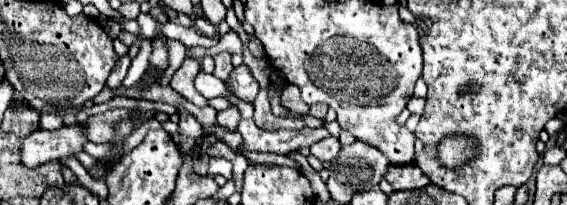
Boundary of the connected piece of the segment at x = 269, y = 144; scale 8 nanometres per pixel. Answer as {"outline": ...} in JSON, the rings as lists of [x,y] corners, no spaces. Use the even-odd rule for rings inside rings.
{"outline":[[[243,119],[237,131],[243,135],[241,149],[269,151],[269,153],[289,153],[289,151],[297,151],[299,147],[311,147],[313,143],[329,135],[325,127],[301,129],[301,131],[289,131],[289,129],[263,131],[253,123],[253,119]]]}

